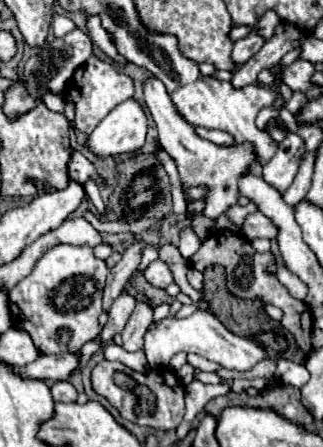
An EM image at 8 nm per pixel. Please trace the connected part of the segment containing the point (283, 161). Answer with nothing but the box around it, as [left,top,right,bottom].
[262,135,304,193]

